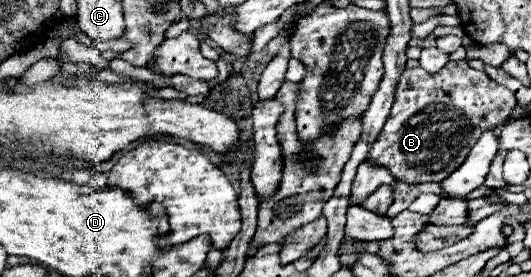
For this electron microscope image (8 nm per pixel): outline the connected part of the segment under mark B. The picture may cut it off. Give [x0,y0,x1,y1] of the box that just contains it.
[367,60,513,184]

